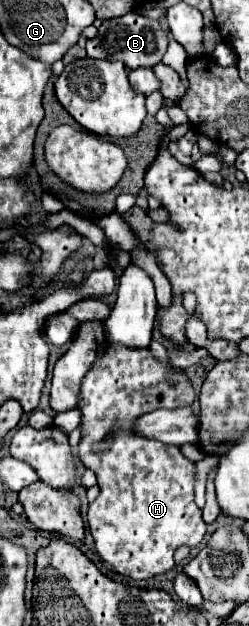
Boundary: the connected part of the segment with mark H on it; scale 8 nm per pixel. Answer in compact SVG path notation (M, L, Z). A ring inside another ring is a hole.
M109 346L107 352L95 362L95 366L91 368L91 372L83 378L83 386L81 386L81 402L79 402L79 410L83 414L83 440L79 444L79 458L81 462L93 470L97 474L97 484L101 488L99 496L89 504L89 510L87 510L87 520L89 520L89 530L91 530L91 536L93 536L93 542L95 542L95 548L99 552L99 556L119 574L127 576L127 578L135 578L135 580L143 580L143 578L151 578L151 576L157 576L157 574L167 574L169 570L173 570L175 562L173 562L173 552L179 548L179 546L197 546L203 536L205 536L205 522L201 518L201 510L195 506L193 502L193 476L195 476L195 464L191 460L187 460L181 452L179 452L179 446L173 446L173 444L163 444L163 442L155 442L155 440L145 440L141 436L135 436L133 434L133 420L141 414L147 414L147 412L153 412L157 408L179 408L179 406L191 406L195 398L195 392L191 388L191 382L189 378L183 374L183 370L179 368L167 368L163 364L159 364L149 350L133 350L133 348L123 348L123 346Z

